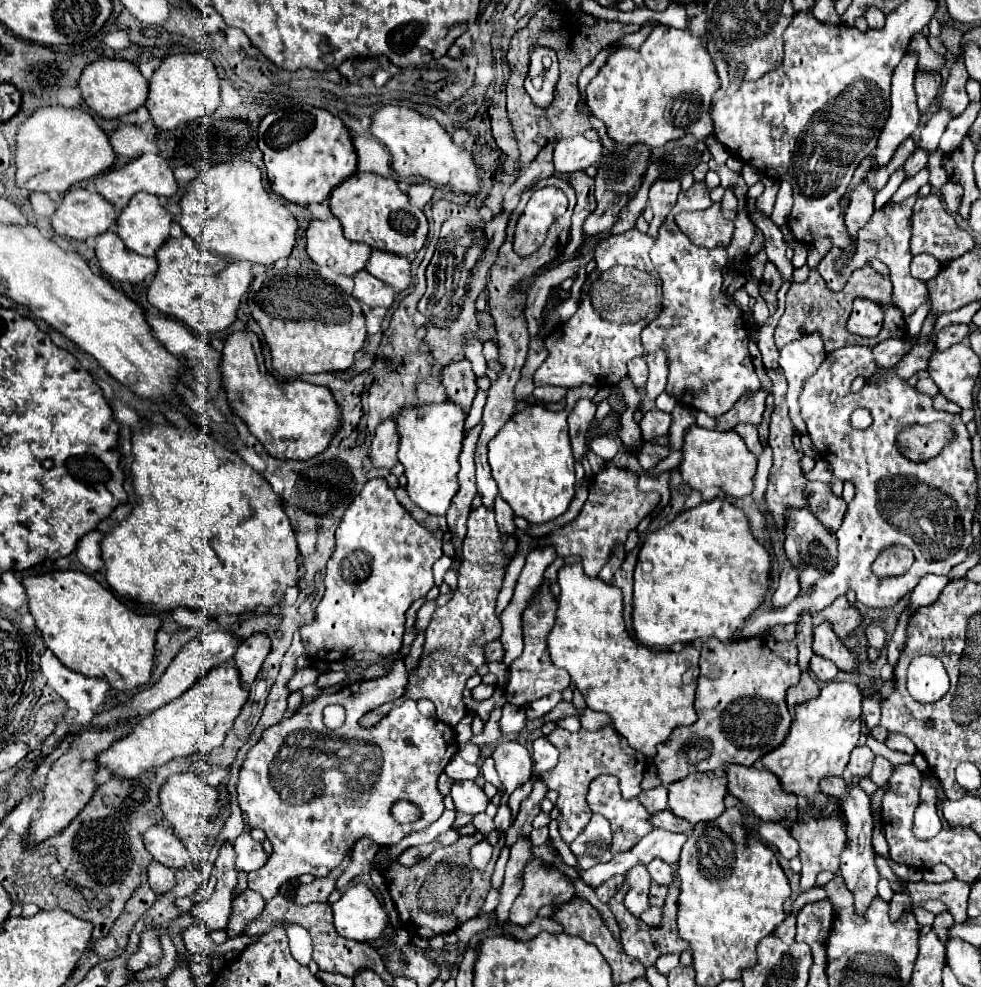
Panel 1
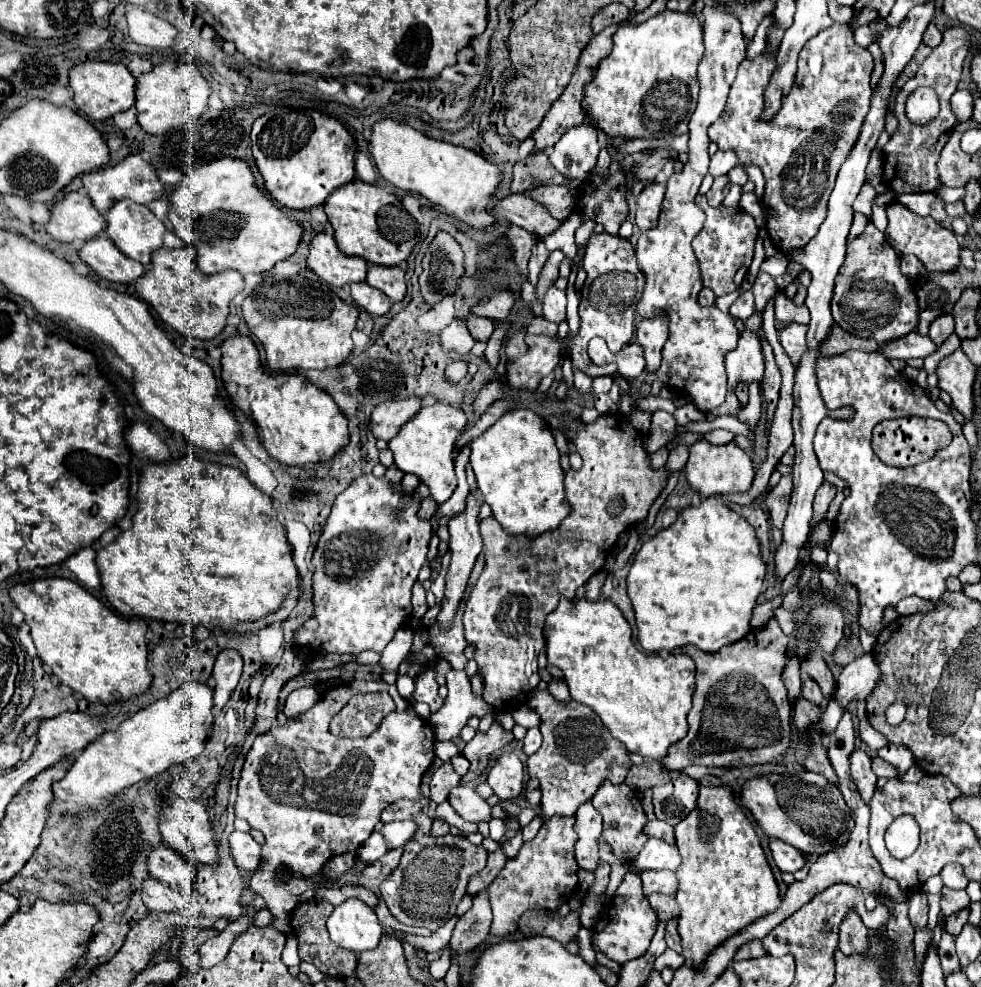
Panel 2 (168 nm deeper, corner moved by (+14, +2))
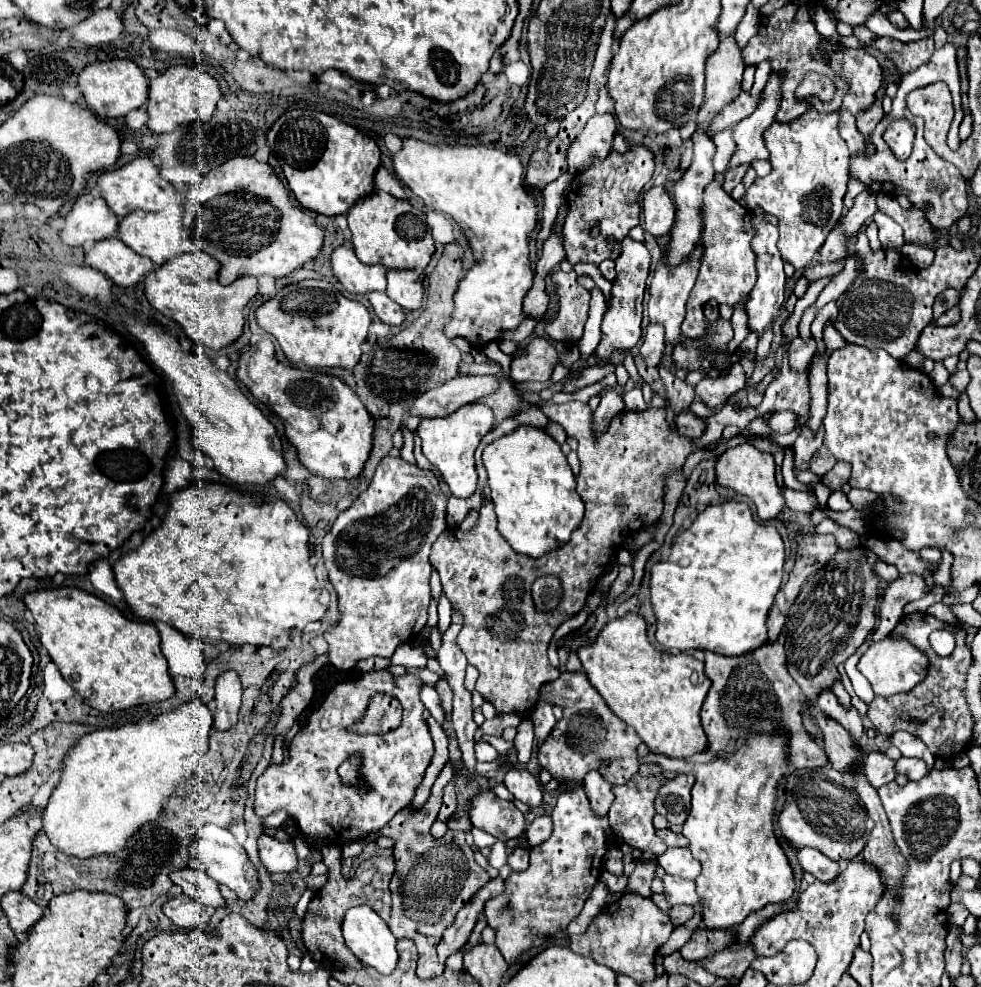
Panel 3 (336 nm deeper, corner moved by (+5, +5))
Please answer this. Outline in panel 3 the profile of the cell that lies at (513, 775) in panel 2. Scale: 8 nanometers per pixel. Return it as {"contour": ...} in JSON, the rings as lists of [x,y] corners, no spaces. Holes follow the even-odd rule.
{"contour":[[[514,767],[504,775],[504,785],[506,789],[520,799],[522,803],[530,807],[538,807],[542,803],[542,787],[538,779],[526,769],[526,767]]]}

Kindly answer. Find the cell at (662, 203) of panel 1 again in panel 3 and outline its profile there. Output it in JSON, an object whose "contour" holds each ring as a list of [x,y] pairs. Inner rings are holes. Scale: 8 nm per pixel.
{"contour":[[[654,185],[644,193],[642,199],[644,207],[644,227],[654,237],[668,235],[672,223],[674,223],[674,203],[664,185]]]}

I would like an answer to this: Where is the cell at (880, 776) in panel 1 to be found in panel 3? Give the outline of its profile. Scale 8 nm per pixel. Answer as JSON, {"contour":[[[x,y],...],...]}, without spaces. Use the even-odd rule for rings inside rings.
{"contour":[[[900,757],[896,761],[896,773],[906,775],[910,781],[916,781],[928,773],[928,767],[922,759],[912,759],[912,757]]]}

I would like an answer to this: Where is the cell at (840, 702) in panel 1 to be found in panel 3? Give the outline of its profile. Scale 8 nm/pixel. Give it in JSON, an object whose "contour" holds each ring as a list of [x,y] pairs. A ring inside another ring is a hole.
{"contour":[[[890,637],[874,643],[858,661],[858,671],[870,681],[876,695],[894,695],[912,689],[918,681],[922,681],[922,673],[926,673],[926,669],[928,669],[928,661],[920,649],[916,649],[904,639],[890,639]]]}

